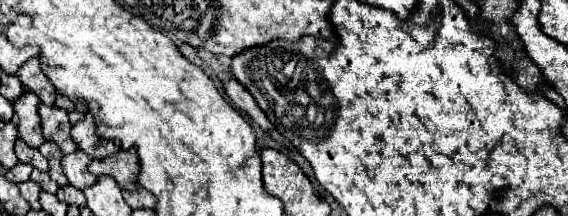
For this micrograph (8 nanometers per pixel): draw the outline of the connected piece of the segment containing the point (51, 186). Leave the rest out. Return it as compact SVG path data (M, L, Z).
M33 168L31 180L33 180L33 182L37 182L37 184L39 184L45 192L49 192L49 194L57 194L57 190L59 190L57 182L53 182L53 180L49 178L49 174L47 174L47 172L41 172L41 170L37 170L37 168Z

